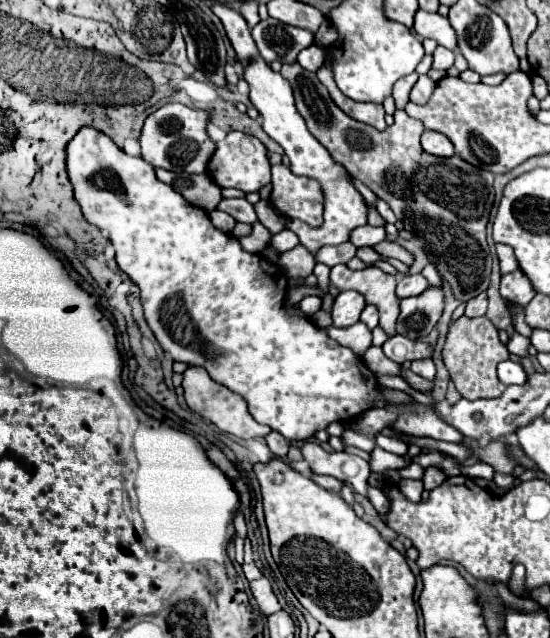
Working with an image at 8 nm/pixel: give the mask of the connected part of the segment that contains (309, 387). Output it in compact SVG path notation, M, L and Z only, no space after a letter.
M82 127L82 131L78 131L78 135L68 143L68 175L70 175L70 181L74 185L74 197L76 201L80 203L82 207L82 213L84 217L96 225L98 229L106 231L110 235L110 241L116 249L116 261L118 261L118 267L140 287L140 293L142 293L142 305L144 305L144 317L146 317L146 323L148 327L152 329L152 333L156 335L160 347L170 353L170 357L174 361L182 361L182 363L188 363L188 365L198 365L198 367L204 367L210 377L216 381L216 383L222 383L224 387L236 391L238 395L242 395L248 403L248 409L252 413L252 417L258 421L258 423L264 423L268 425L272 431L278 431L282 437L286 437L288 441L308 441L310 437L316 435L316 431L322 431L326 429L330 423L334 421L352 421L356 417L360 417L362 413L370 411L370 409L388 409L392 405L404 405L404 409L400 411L398 419L390 425L396 435L402 435L404 441L408 441L410 437L432 437L432 439L442 439L442 441L452 441L452 443L460 443L462 441L462 433L456 431L452 425L448 425L444 419L438 417L438 413L432 409L432 405L422 405L414 399L410 401L404 401L404 403L394 403L394 401L388 401L384 397L384 391L380 387L380 383L376 381L376 375L364 365L362 357L358 353L354 353L350 347L342 347L340 343L336 343L334 339L328 337L328 333L324 329L318 329L310 319L306 321L304 317L300 315L292 315L286 305L284 305L284 299L286 299L286 287L288 287L288 277L282 273L282 269L272 263L268 257L262 257L258 253L248 253L240 247L240 241L230 235L230 233L224 233L220 229L216 229L208 217L206 211L194 207L192 203L188 203L180 193L176 193L170 185L162 183L156 179L156 171L150 163L146 163L142 157L130 157L126 155L122 149L116 147L116 143L100 133L100 131L94 131L90 127Z

